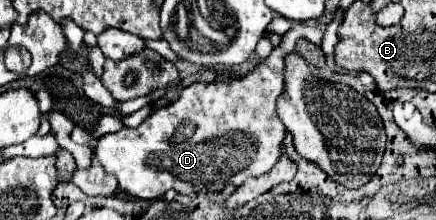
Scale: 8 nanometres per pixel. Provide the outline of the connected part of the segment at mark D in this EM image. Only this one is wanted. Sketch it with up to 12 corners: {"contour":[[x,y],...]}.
{"contour":[[294,26],[248,76],[190,84],[94,160],[142,200],[266,174]]}

